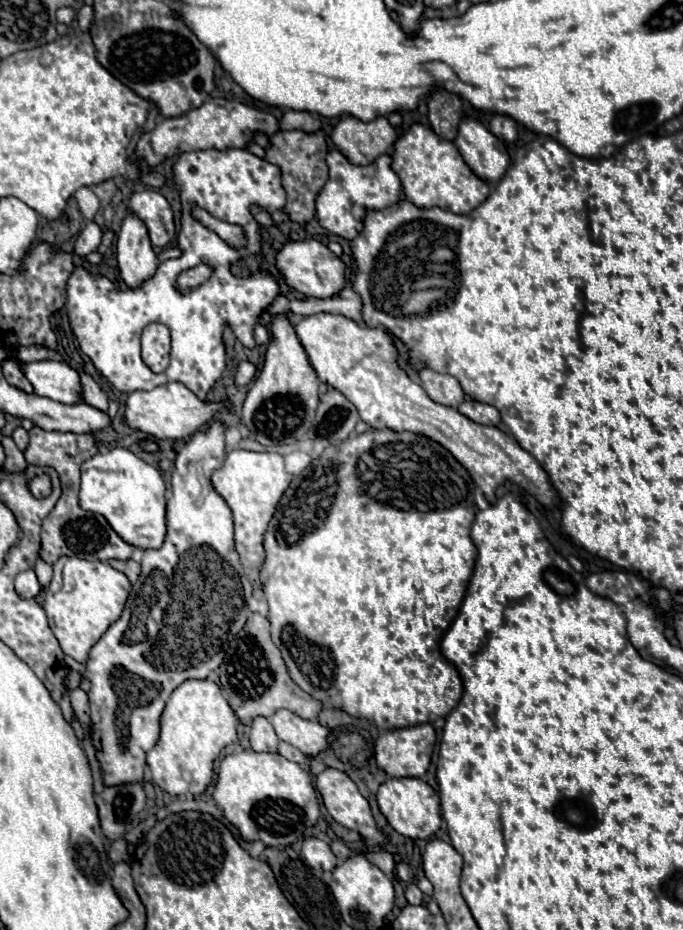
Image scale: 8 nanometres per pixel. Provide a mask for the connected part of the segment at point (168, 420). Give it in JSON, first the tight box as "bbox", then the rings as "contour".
{"bbox":[124,383,226,439],"contour":[[[166,383],[152,391],[134,391],[126,399],[124,423],[130,429],[138,429],[152,439],[182,439],[192,435],[200,425],[208,423],[210,417],[226,403],[204,403],[182,383]]]}

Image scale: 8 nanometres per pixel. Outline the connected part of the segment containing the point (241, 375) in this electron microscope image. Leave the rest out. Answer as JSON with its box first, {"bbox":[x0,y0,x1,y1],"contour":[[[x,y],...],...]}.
{"bbox":[234,361,256,385],"contour":[[[242,361],[242,363],[238,365],[238,369],[236,369],[234,383],[236,383],[236,385],[248,385],[254,375],[256,375],[256,367],[254,367],[250,361]]]}

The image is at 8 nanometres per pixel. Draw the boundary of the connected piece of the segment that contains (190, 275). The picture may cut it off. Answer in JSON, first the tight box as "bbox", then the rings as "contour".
{"bbox":[176,265,212,293],"contour":[[[198,265],[192,269],[186,269],[178,275],[176,279],[176,287],[180,293],[190,293],[192,289],[196,289],[198,285],[202,285],[204,281],[208,281],[208,277],[212,275],[212,269],[208,269],[208,265]]]}

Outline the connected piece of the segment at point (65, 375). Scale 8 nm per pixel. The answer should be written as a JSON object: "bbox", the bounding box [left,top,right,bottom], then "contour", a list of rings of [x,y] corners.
{"bbox":[20,361,80,403],"contour":[[[60,361],[20,363],[22,373],[32,383],[34,393],[58,403],[76,403],[80,399],[80,375]]]}

